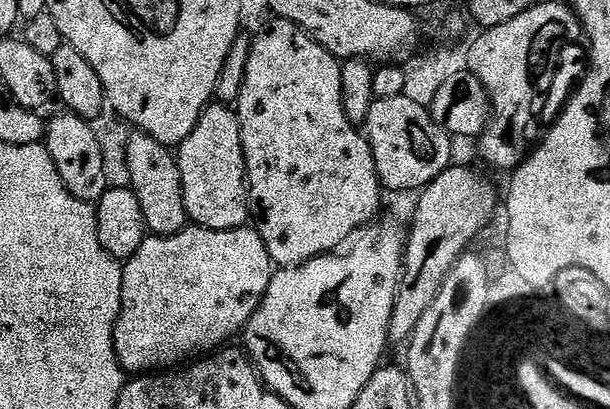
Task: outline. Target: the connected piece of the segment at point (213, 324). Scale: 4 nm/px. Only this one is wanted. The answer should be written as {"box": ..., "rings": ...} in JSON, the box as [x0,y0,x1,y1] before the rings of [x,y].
{"box":[114,224,271,376],"rings":[[[190,224],[179,234],[147,236],[134,255],[125,259],[122,267],[122,307],[114,325],[118,363],[127,375],[142,376],[217,351],[226,344],[221,342],[245,331],[248,320],[257,312],[262,297],[268,292],[271,273],[268,248],[264,248],[264,240],[260,240],[258,231],[253,228],[209,230]]]}

